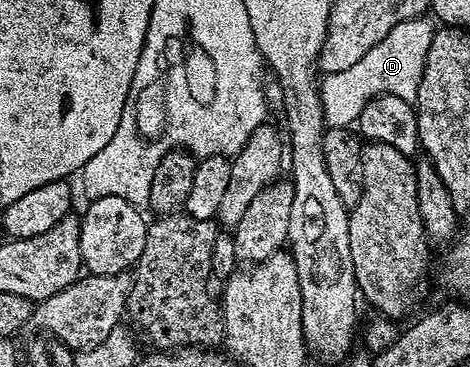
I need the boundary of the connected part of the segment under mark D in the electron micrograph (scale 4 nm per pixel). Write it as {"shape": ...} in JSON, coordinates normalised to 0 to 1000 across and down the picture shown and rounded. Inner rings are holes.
{"shape":[[[911,49],[857,54],[770,169],[753,169],[745,191],[700,196],[679,221],[681,275],[689,302],[689,335],[698,349],[738,349],[760,335],[766,302],[798,262],[823,256],[877,278],[902,199],[902,183],[915,147],[923,68]]]}

